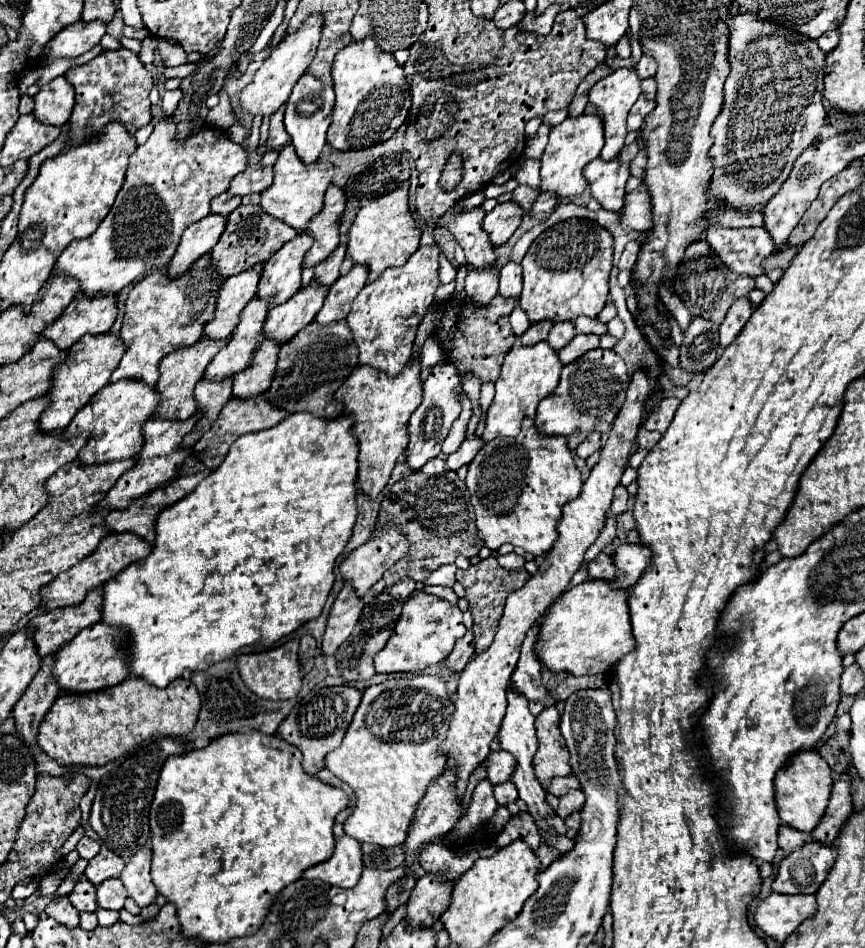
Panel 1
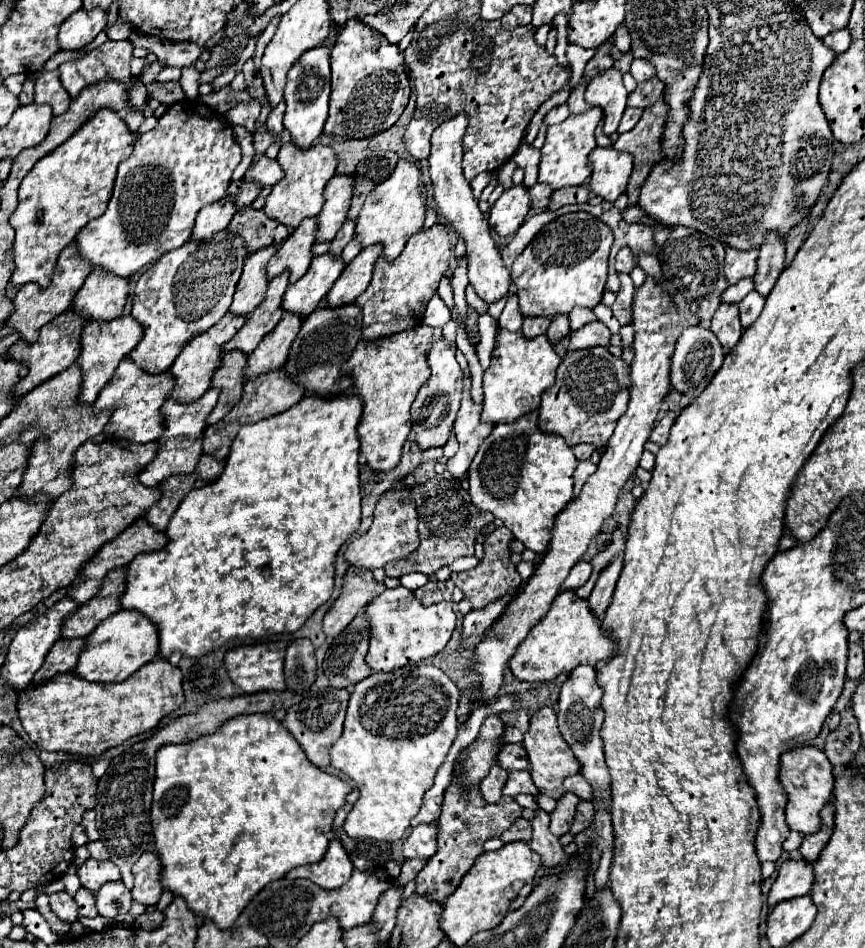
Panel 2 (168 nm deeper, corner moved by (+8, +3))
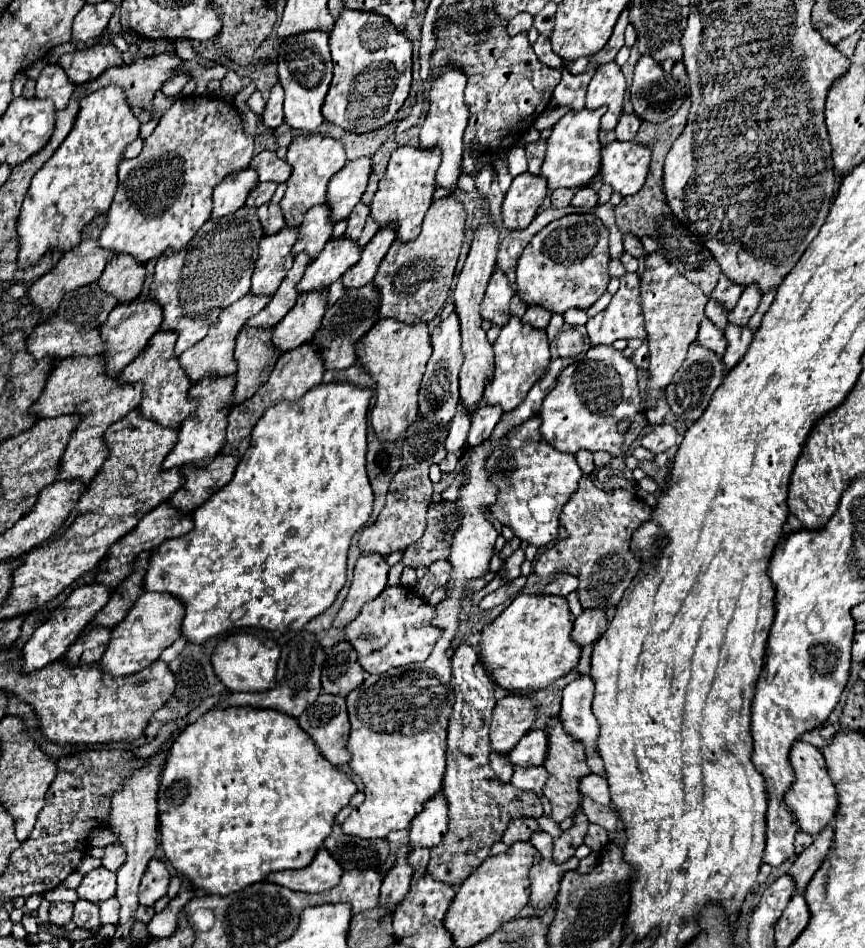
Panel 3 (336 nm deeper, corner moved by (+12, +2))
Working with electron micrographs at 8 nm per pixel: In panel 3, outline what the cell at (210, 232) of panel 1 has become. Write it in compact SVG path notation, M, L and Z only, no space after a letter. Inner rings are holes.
M251 169L237 171L235 175L229 175L219 183L213 191L213 211L211 219L219 219L225 215L235 213L239 207L243 207L251 187L255 187L259 179L255 179L255 173Z

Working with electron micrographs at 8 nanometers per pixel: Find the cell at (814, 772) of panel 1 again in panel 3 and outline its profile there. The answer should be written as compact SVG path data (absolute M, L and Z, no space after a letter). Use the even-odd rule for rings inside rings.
M797 741L791 749L789 761L795 771L795 781L785 793L785 803L787 803L789 811L793 813L793 817L797 819L799 829L809 835L817 835L825 825L831 823L831 819L835 817L835 807L837 807L837 793L835 793L835 787L827 775L825 757L811 743Z

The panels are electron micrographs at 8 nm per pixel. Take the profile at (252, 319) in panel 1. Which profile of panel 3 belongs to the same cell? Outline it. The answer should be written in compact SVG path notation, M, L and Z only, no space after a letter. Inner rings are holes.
M299 253L293 261L293 267L287 271L287 275L283 277L279 289L273 293L271 301L265 305L265 309L261 309L255 317L251 317L245 323L245 329L269 329L275 323L279 323L279 319L283 319L283 315L295 305L295 299L299 297L299 293L295 291L295 283L299 281L299 275L303 275L303 267L307 267L309 257Z

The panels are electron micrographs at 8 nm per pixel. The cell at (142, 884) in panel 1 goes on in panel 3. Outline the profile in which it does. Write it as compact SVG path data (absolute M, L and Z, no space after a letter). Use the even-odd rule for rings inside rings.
M151 859L139 885L139 903L151 907L157 899L167 895L167 887L169 887L169 871L165 863L159 859Z

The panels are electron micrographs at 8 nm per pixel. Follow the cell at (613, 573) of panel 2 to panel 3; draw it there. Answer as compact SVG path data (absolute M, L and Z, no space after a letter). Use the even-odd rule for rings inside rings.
M585 609L573 627L573 639L583 647L587 643L595 643L599 635L607 629L607 617L603 609Z

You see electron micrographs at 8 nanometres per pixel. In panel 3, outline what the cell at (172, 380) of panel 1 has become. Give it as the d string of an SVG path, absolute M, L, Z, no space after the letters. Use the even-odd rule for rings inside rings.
M245 295L239 301L235 301L233 305L225 307L217 319L217 323L213 323L209 327L209 333L203 341L195 343L193 347L189 347L181 357L181 369L187 373L187 377L191 379L191 383L197 383L203 377L225 377L225 375L233 375L235 373L235 359L233 359L233 347L235 347L235 339L243 327L243 323L251 317L257 315L265 305L267 305L269 297L261 297L261 295Z

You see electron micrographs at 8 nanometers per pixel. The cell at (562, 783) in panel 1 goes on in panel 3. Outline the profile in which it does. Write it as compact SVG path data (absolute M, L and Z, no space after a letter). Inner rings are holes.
M585 775L579 779L579 793L583 797L591 797L595 803L599 805L611 805L609 799L609 785L603 777L599 775Z

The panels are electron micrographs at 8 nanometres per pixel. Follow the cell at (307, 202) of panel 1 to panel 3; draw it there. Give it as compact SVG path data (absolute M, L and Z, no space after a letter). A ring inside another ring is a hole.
M297 135L289 149L287 149L287 157L285 161L293 167L291 177L287 181L287 189L283 199L279 201L279 207L283 211L285 223L289 229L295 229L301 225L303 215L315 207L315 205L323 205L325 203L325 195L327 195L327 183L329 179L345 167L347 159L345 159L345 149L339 141L335 141L333 137L325 137L325 135Z

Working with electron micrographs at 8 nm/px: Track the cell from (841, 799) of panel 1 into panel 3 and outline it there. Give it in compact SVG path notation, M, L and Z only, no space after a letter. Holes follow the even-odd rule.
M827 825L827 827L813 839L813 843L793 861L789 873L793 875L799 891L803 891L805 885L811 881L811 875L815 875L815 871L817 871L819 865L823 863L827 851L831 849L831 843L833 843L833 829Z

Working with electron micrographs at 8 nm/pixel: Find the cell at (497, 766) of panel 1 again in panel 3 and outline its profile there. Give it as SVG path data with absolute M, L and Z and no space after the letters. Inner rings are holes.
M533 729L521 737L521 741L507 753L507 757L515 767L531 767L541 765L545 753L547 753L547 735L545 731Z

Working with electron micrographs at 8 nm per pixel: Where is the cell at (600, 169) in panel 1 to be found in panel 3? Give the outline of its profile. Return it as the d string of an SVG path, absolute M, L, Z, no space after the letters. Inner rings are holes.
M613 141L601 147L601 183L613 187L623 197L635 195L649 171L651 153L639 143Z

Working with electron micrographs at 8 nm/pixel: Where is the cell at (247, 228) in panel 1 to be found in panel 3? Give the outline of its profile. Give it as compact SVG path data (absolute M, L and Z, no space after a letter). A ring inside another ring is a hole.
M261 205L261 207L257 207L257 219L263 227L263 235L275 235L285 227L279 205Z

